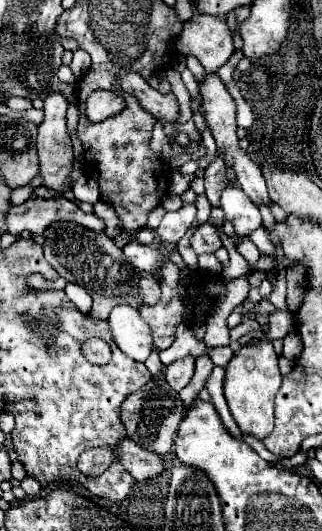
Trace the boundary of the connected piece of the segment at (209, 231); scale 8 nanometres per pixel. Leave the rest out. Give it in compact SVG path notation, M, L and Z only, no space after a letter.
M208 223L200 225L194 235L190 237L190 247L196 251L196 255L204 255L204 253L216 253L222 247L222 241L216 233L216 229Z

